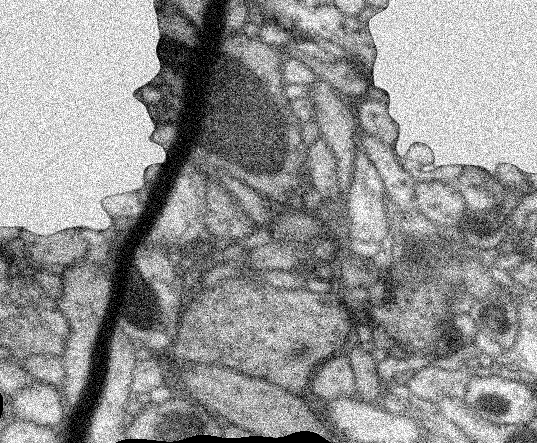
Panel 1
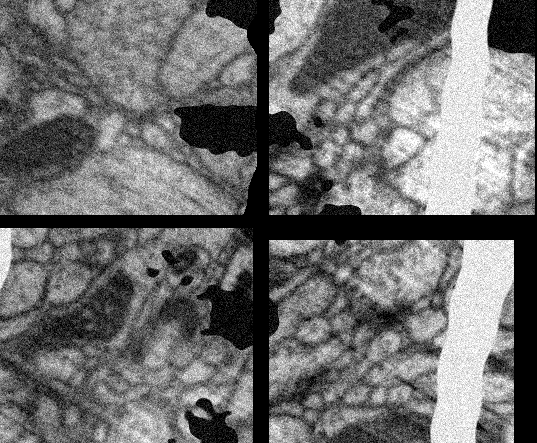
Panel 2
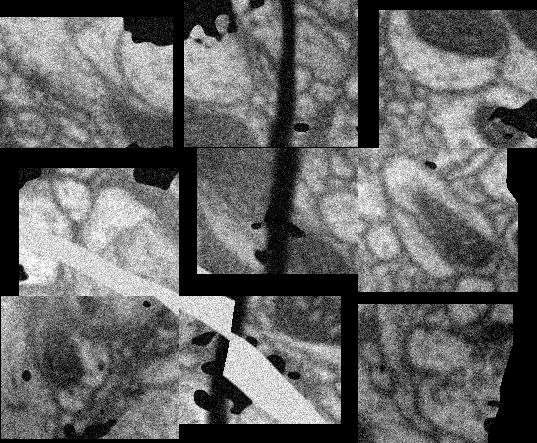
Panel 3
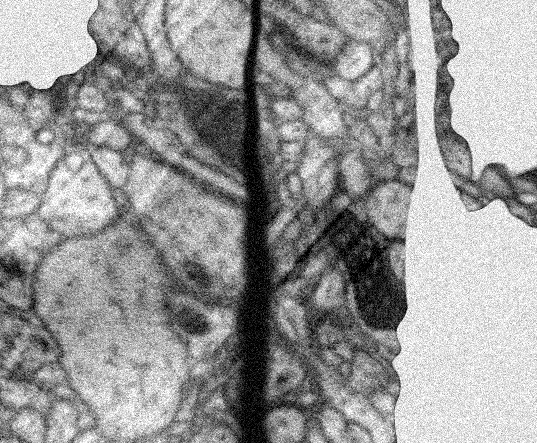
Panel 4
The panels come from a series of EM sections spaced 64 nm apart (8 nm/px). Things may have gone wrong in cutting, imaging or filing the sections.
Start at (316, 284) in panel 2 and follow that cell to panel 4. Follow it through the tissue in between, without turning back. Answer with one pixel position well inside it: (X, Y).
(354, 10)

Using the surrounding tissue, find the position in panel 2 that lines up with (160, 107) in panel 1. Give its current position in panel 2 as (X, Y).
(364, 105)

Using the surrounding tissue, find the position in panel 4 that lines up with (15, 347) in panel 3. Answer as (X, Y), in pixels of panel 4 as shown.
(125, 312)

